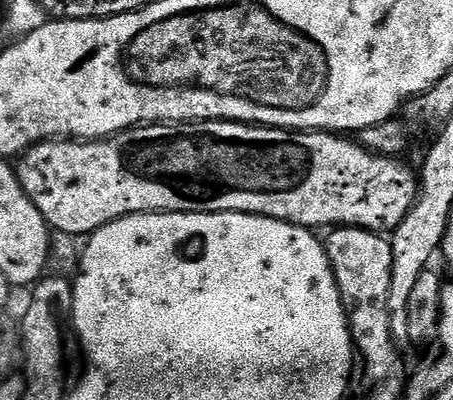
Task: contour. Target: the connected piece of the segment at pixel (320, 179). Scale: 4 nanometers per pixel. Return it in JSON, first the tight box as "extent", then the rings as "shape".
{"extent":[16,121,420,235],"shape":[[[191,121],[189,123],[147,123],[144,125],[135,125],[132,129],[126,129],[122,133],[114,133],[110,137],[104,137],[97,141],[79,141],[77,139],[47,139],[38,142],[37,145],[27,149],[21,154],[20,160],[16,165],[18,181],[22,184],[22,189],[28,195],[28,199],[32,199],[32,203],[42,214],[46,220],[46,224],[51,230],[59,233],[73,233],[75,235],[89,235],[97,231],[100,227],[104,227],[108,223],[112,223],[121,217],[131,217],[133,213],[255,213],[258,217],[271,217],[277,221],[283,221],[289,225],[301,225],[303,229],[311,231],[317,230],[317,225],[330,225],[329,227],[357,227],[359,229],[367,229],[370,233],[379,235],[393,234],[395,227],[410,214],[410,209],[414,202],[418,200],[418,190],[420,188],[420,177],[417,172],[414,173],[406,165],[401,165],[401,160],[393,157],[381,157],[379,153],[372,153],[369,149],[364,148],[357,140],[345,141],[345,136],[339,135],[333,131],[295,131],[293,129],[272,129],[269,125],[247,125],[240,121]]]}

